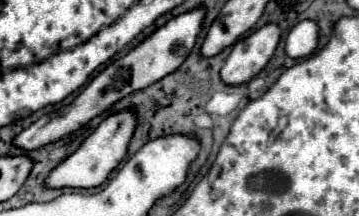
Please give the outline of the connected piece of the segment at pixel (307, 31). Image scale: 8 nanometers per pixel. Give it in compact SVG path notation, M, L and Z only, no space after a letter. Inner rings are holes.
M311 19L299 21L287 35L287 55L293 59L309 57L317 49L319 41L319 25Z

